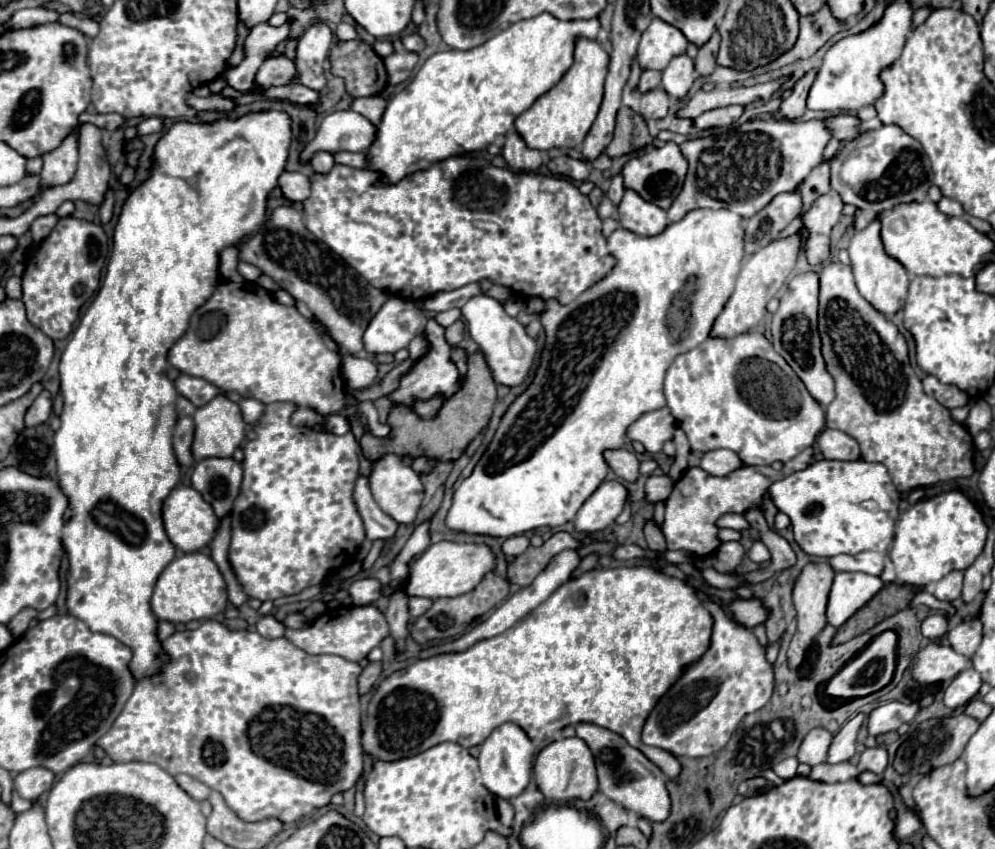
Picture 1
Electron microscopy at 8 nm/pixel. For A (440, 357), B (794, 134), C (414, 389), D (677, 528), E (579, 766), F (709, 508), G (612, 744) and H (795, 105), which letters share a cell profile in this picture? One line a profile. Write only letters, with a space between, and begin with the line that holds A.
A C
B
D F
E
G
H

